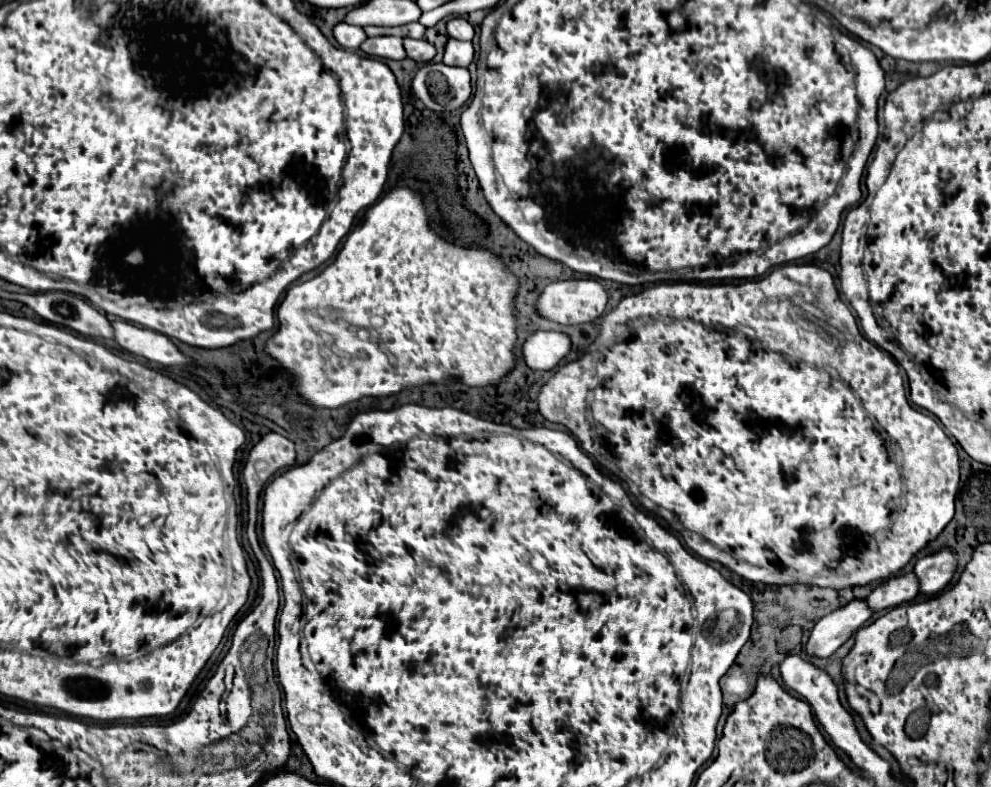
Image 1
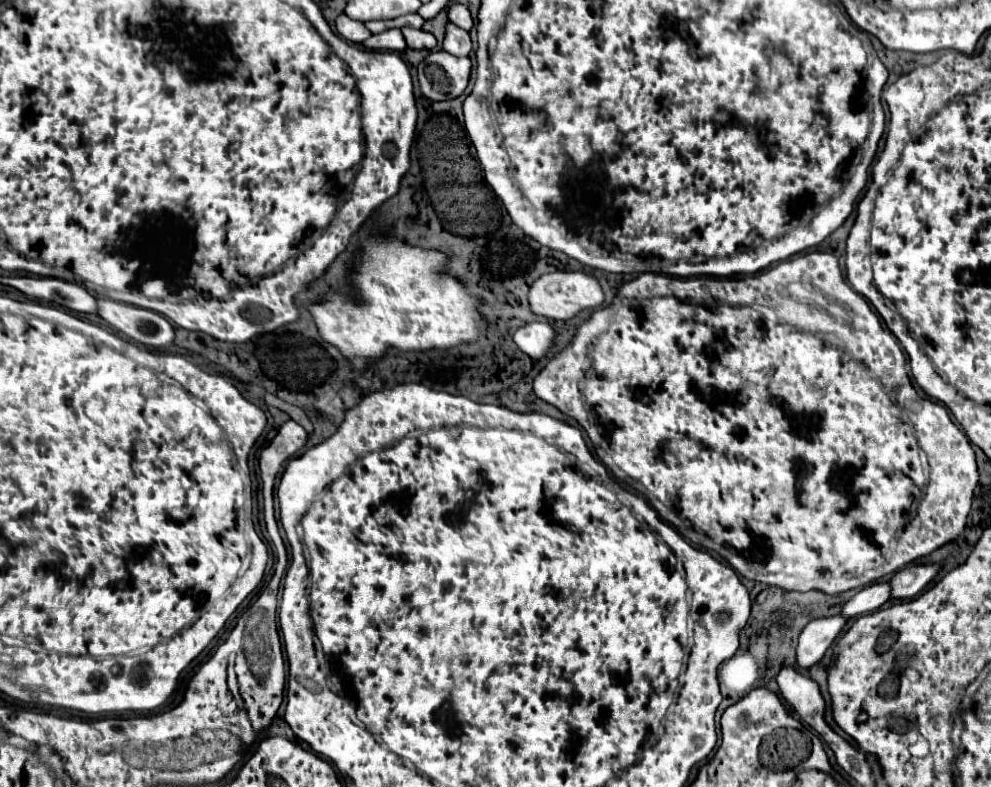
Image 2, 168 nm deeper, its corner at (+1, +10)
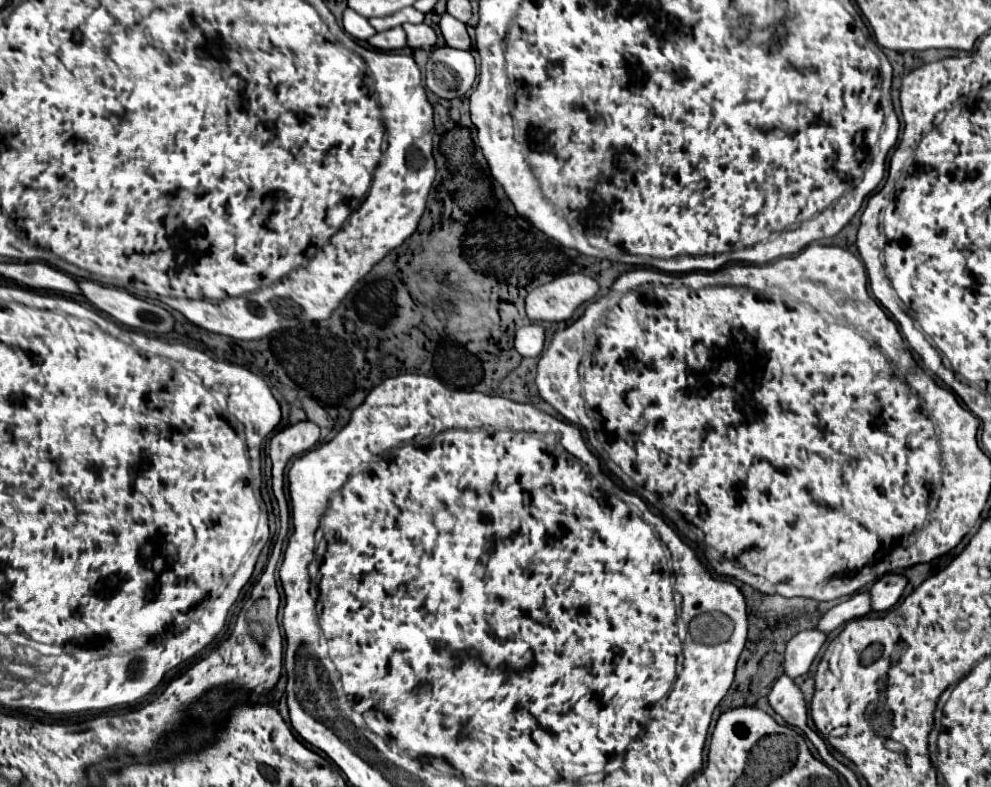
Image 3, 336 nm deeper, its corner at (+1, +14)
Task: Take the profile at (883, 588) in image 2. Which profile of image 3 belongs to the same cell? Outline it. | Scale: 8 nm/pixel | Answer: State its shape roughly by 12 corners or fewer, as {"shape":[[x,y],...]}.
{"shape":[[868,592],[830,608],[818,622],[820,632],[866,616],[870,612]]}

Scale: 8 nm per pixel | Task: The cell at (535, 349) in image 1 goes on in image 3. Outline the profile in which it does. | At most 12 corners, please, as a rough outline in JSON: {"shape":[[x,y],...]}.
{"shape":[[532,322],[516,332],[522,358],[538,358],[544,350],[544,328]]}

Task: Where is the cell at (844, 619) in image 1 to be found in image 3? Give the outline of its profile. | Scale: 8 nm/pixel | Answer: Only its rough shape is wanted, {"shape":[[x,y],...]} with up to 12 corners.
{"shape":[[798,632],[784,652],[782,670],[788,678],[808,672],[826,634]]}

